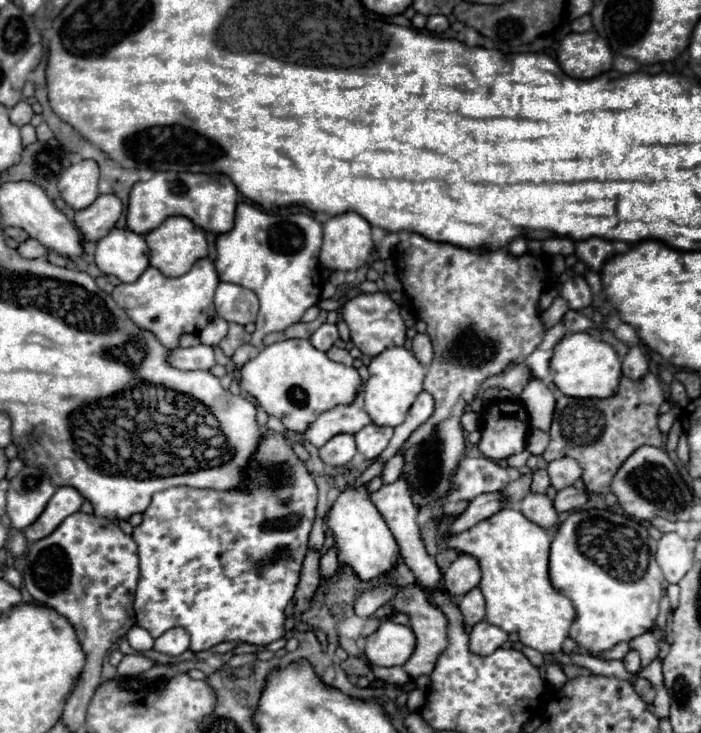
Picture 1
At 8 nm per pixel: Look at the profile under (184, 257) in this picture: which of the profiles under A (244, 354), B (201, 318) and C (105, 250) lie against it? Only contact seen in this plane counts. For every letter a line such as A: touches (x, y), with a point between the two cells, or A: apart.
A: apart
B: touches (175, 276)
C: touches (147, 247)

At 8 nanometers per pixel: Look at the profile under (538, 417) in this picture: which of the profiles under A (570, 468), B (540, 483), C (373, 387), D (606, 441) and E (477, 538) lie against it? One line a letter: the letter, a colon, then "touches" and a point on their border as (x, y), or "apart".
A: apart
B: apart
C: apart
D: touches (552, 414)
E: apart

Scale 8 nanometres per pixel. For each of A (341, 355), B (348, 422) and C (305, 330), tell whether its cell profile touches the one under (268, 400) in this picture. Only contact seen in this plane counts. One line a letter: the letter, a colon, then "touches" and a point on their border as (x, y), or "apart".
A: touches (337, 361)
B: touches (330, 409)
C: touches (287, 339)

